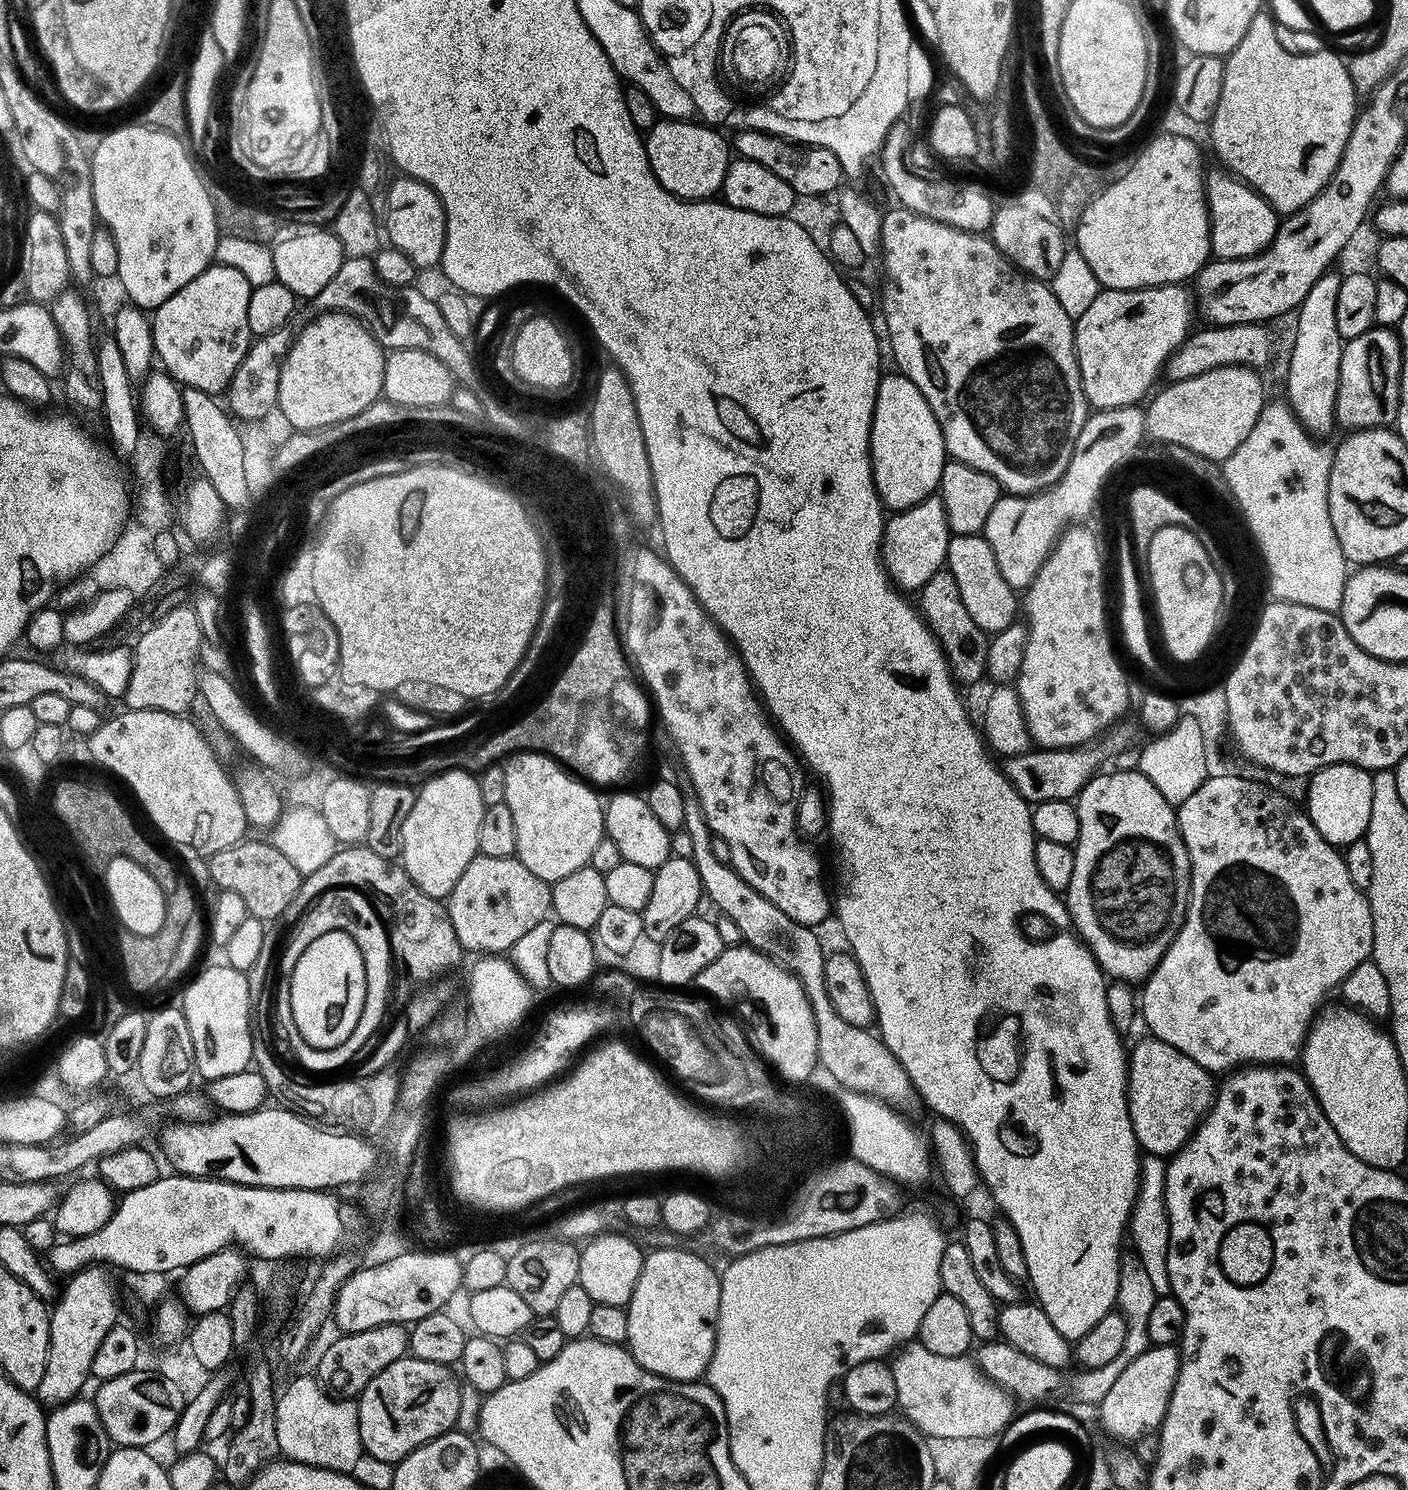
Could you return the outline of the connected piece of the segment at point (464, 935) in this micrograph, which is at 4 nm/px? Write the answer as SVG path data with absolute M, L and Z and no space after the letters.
M478 854L470 866L462 870L462 878L458 878L454 890L446 898L446 907L461 949L480 952L476 954L504 954L511 950L518 938L522 938L522 934L538 926L538 922L549 919L553 911L552 889L549 881L538 878L538 874L530 874L530 870L526 870L515 856L490 858Z

